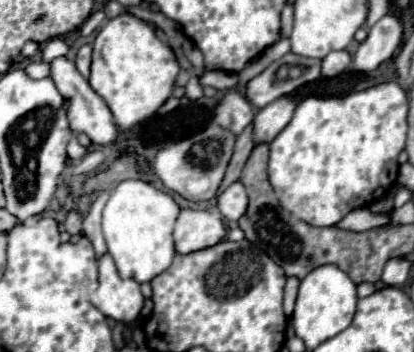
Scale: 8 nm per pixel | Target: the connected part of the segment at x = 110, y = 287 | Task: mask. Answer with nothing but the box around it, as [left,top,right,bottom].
[91,253,143,323]

